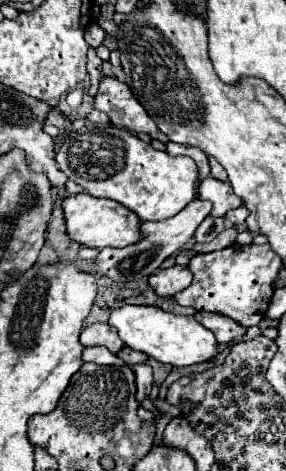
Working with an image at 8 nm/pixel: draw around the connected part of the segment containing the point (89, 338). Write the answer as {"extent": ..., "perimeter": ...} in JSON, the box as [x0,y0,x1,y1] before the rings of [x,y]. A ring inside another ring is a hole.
{"extent":[80,323,124,353],"perimeter":[[[94,323],[94,325],[86,327],[86,329],[82,329],[80,343],[84,347],[102,345],[102,347],[110,349],[112,353],[118,353],[124,347],[122,339],[118,337],[118,331],[114,331],[114,327],[110,327],[108,323]]]}

